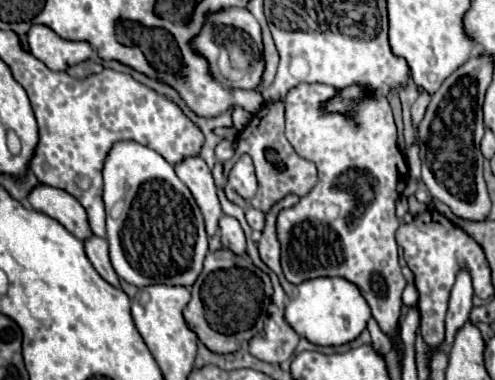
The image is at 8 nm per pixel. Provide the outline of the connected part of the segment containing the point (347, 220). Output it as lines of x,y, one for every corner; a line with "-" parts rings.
300,83
288,91
284,97
286,105
286,139
292,143
294,151
314,161
318,167
316,187
300,199
292,209
284,209
278,215
278,239
282,243
282,269
290,283
300,285
316,277
342,277
354,283
364,295
372,309
372,317
378,321
380,329
396,345
398,355
404,357
404,345
398,329
398,319
402,313
402,291
406,287
404,275
398,265
398,245
394,233
400,225
394,209
400,193
406,187
408,165
404,155
396,145
396,125
392,119
392,109
384,95
370,95
350,103
344,113
324,113
324,105
336,97
334,87
322,83

